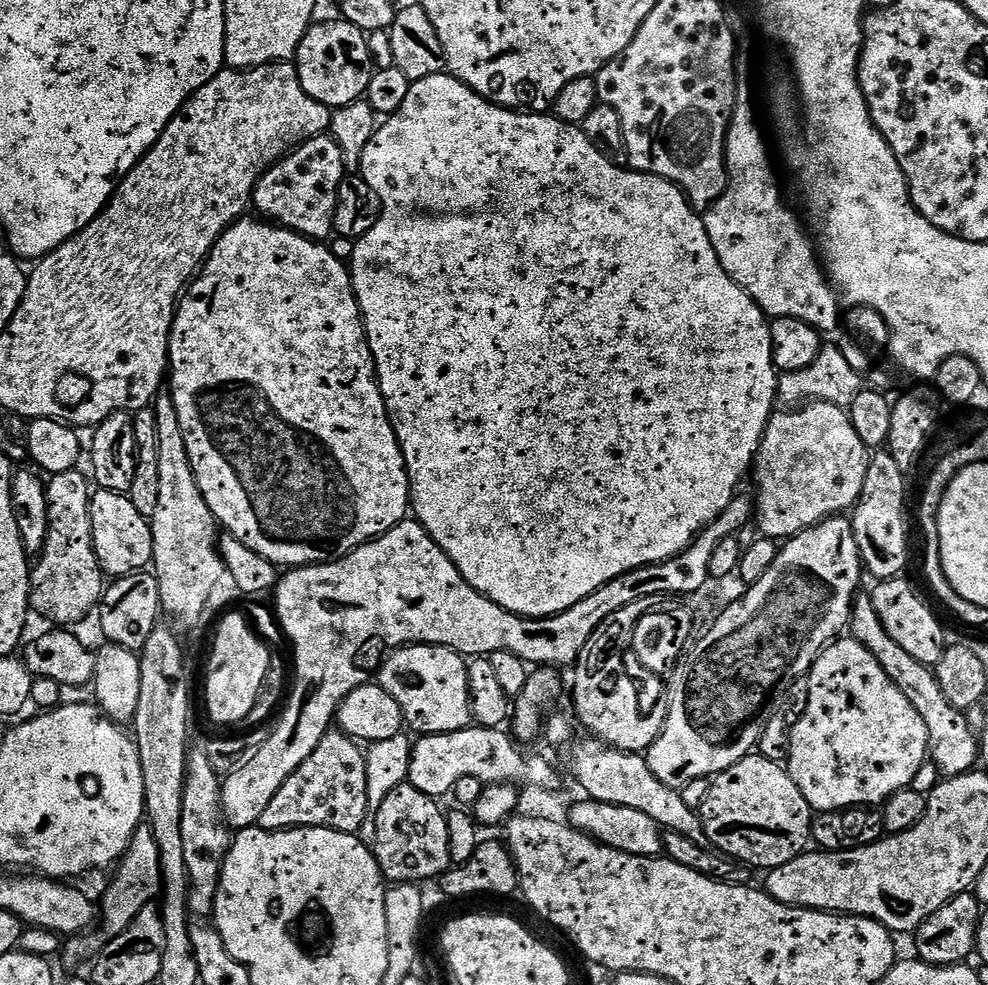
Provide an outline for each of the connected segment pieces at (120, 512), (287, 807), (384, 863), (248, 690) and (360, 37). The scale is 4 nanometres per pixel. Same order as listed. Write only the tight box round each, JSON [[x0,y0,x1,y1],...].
[[90,491,154,577],[259,730,369,834],[371,782,453,885],[204,612,272,724],[294,18,374,110]]

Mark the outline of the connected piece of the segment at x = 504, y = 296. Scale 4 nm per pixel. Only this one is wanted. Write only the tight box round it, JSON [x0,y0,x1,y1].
[350,71,778,618]

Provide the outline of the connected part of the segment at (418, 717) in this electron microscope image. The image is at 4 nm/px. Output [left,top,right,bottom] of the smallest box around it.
[378,644,473,736]

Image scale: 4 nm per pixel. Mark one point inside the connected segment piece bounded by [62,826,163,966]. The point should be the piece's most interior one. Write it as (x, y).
(137, 882)

